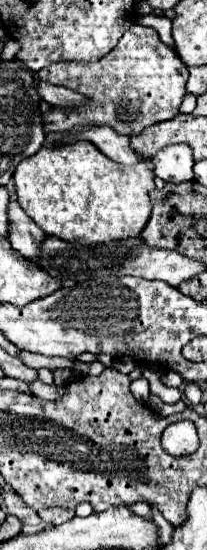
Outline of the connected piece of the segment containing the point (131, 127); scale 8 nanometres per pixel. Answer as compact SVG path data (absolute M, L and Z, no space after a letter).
M132 25L118 45L98 61L80 63L80 61L58 61L42 71L38 77L52 85L64 85L78 93L84 93L92 99L90 107L82 109L52 109L42 115L46 133L50 131L68 131L78 125L96 123L108 125L122 135L138 135L148 125L172 119L178 113L182 97L186 93L188 67L180 63L180 57L174 49L164 45L152 27Z

